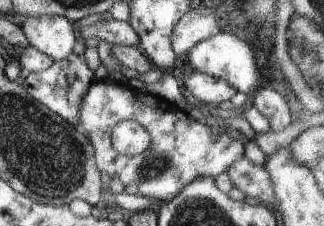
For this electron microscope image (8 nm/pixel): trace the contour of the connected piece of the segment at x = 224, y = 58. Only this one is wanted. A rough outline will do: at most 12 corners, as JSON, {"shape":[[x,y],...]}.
{"shape":[[221,31],[186,54],[194,71],[250,97],[266,84],[256,47]]}

